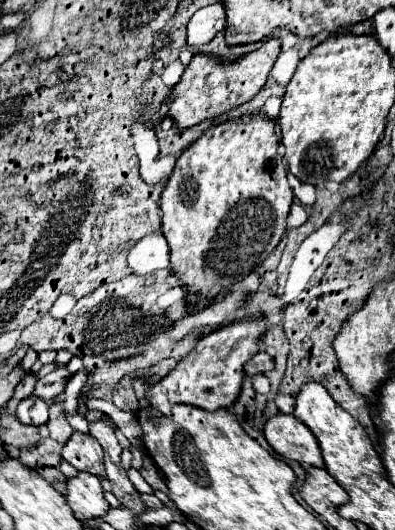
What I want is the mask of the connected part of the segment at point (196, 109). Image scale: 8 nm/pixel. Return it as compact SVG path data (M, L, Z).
M269 38L259 50L243 54L237 60L225 60L213 54L195 54L191 64L185 68L181 80L173 86L173 96L177 98L169 106L169 116L179 128L189 128L251 100L265 86L279 52L281 40Z

